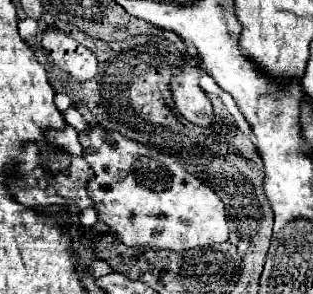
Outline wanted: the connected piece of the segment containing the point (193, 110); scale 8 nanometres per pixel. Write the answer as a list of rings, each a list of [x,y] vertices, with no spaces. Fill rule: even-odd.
[[[186,60],[184,70],[172,78],[172,94],[180,114],[198,126],[210,126],[214,120],[212,104],[198,84],[198,70],[192,60]]]

